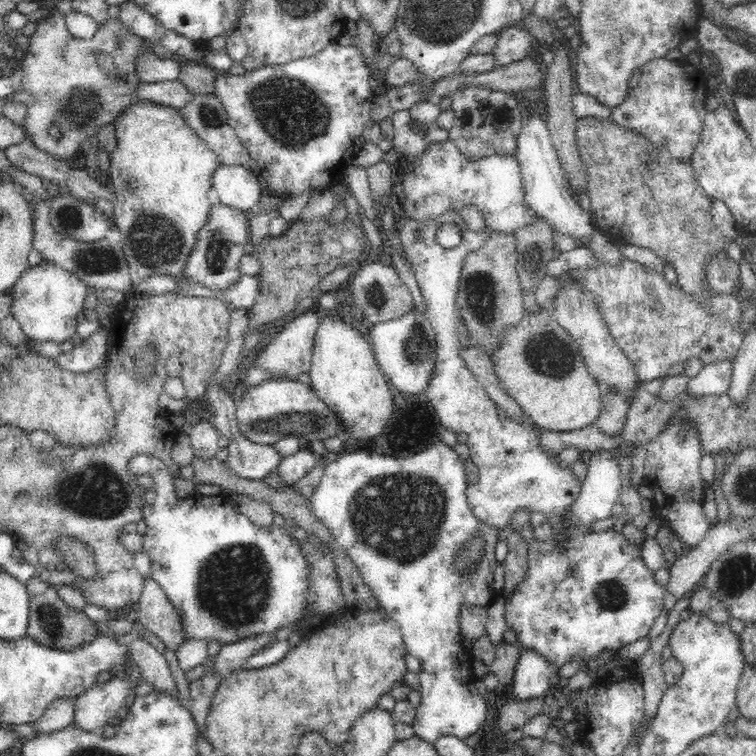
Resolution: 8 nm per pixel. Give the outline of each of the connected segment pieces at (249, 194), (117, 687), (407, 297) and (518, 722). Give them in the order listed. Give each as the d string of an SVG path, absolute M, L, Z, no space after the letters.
M220 164L214 172L212 186L217 190L220 205L237 211L253 211L262 194L260 176L244 166Z
M127 673L122 678L115 675L106 682L96 683L93 688L73 702L75 708L73 724L84 732L102 733L109 725L109 719L115 717L118 710L125 705L124 701L129 696L131 689L134 688L135 682L136 677Z
M374 262L374 264L368 263L368 266L364 266L364 268L355 267L350 283L352 283L350 289L352 289L352 295L354 295L356 303L364 309L366 318L374 325L382 321L400 318L400 316L410 314L414 310L412 292L400 279L400 276L396 274L392 265L388 266L388 264L382 264L382 262Z
M544 696L526 701L508 700L499 709L498 730L501 734L507 735L510 730L523 728L523 724L526 724L530 718L534 718L536 714L542 714L544 700Z

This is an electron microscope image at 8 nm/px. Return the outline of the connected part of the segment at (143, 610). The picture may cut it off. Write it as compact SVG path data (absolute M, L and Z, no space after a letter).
M151 576L145 577L138 600L137 621L153 632L170 650L175 650L186 642L182 623L178 619L176 607L168 600L168 595Z

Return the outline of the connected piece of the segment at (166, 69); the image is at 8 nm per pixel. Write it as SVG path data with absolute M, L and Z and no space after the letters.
M140 53L136 60L136 77L144 83L174 82L180 76L180 62L156 53Z

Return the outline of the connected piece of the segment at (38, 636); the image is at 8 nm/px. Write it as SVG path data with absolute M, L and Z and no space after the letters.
M40 577L27 580L26 590L29 598L29 619L27 620L27 636L38 644L58 650L74 650L76 647L90 644L96 636L102 634L98 631L97 621L91 621L84 611L72 609L58 596L57 587L48 584Z

